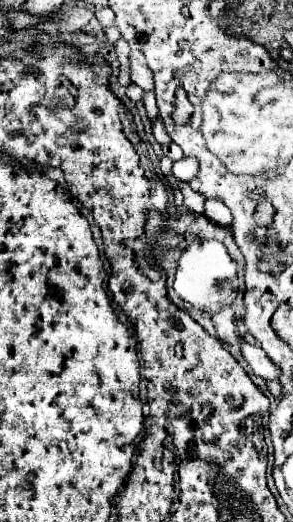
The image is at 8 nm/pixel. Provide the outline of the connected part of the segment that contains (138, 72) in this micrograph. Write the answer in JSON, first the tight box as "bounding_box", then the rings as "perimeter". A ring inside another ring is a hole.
{"bounding_box":[129,51,155,91],"perimeter":[[[131,51],[129,55],[129,65],[131,65],[131,79],[135,85],[139,85],[143,91],[153,91],[155,89],[155,81],[153,81],[153,73],[145,63],[145,57]]]}

